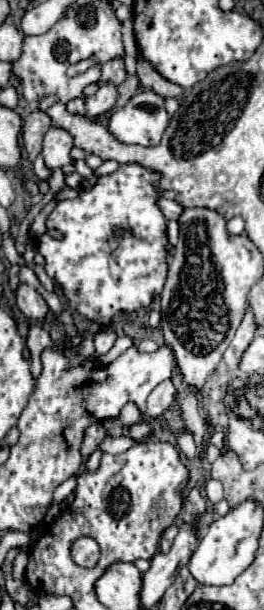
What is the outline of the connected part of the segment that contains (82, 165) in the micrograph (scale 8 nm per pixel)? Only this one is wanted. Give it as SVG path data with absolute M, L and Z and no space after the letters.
M84 159L74 161L76 172L78 172L85 181L94 185L97 181L94 171L86 164Z

